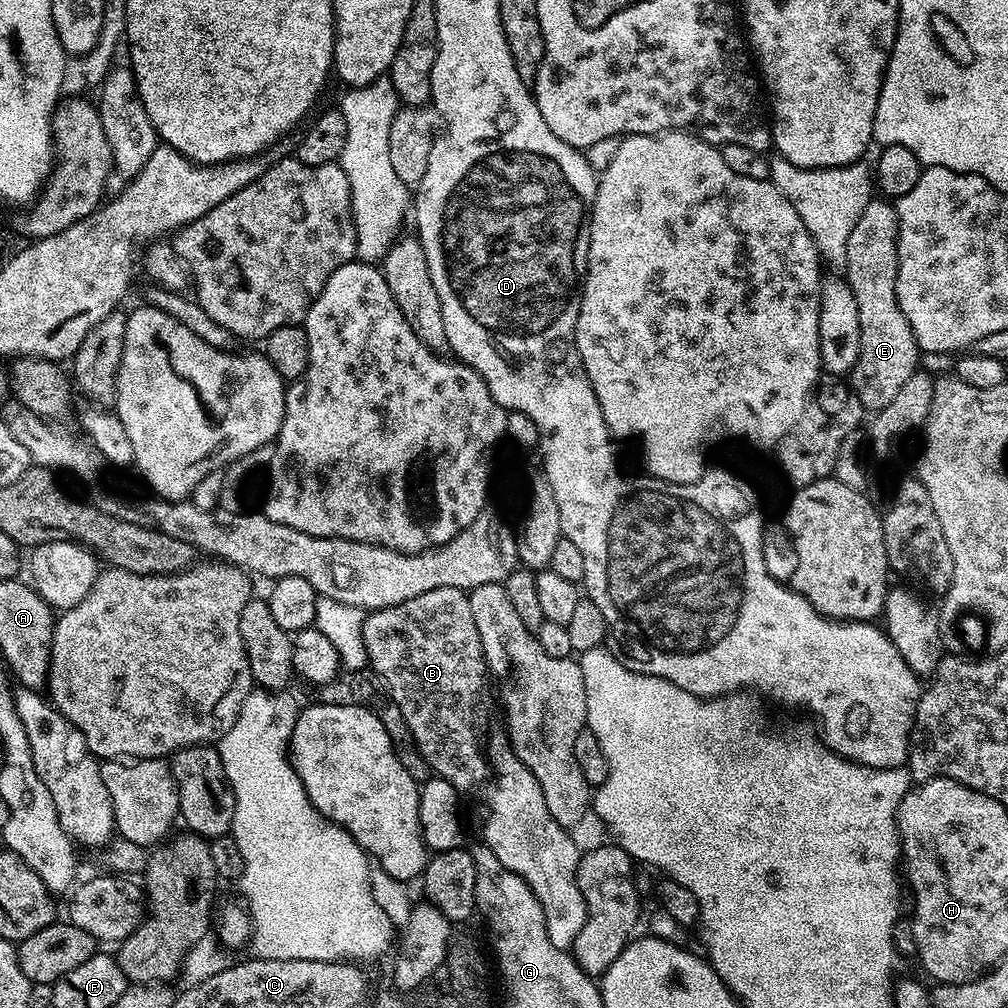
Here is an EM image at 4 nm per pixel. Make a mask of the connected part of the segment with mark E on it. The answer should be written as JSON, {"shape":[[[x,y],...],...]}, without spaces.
{"shape":[[[874,198],[867,204],[862,215],[854,226],[846,246],[847,265],[842,270],[854,294],[854,302],[858,302],[858,326],[860,327],[860,353],[858,362],[850,373],[850,387],[860,403],[868,410],[879,410],[890,406],[894,394],[902,390],[906,378],[910,378],[918,370],[916,364],[922,359],[920,347],[916,345],[914,330],[910,330],[910,322],[906,322],[906,314],[898,306],[896,297],[897,266],[897,214],[895,205],[882,198]]]}

